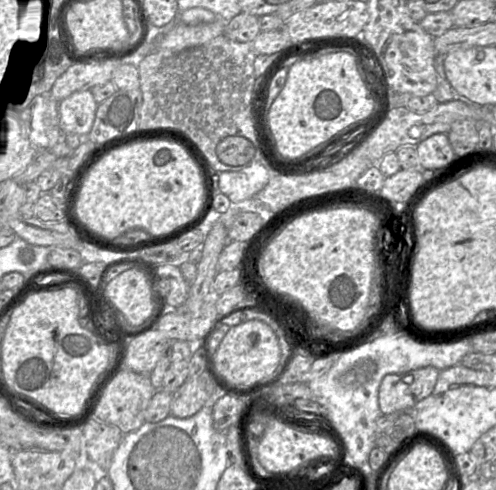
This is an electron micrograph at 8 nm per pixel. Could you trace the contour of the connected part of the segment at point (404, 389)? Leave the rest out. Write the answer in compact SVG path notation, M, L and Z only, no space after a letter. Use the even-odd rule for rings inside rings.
M426 366L406 373L387 374L379 388L381 413L409 412L419 401L432 393L439 373L439 369Z

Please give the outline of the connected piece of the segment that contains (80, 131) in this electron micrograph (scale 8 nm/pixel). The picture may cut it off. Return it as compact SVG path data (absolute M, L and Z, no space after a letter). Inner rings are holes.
M90 90L75 92L62 100L58 104L58 113L63 136L87 136L97 107Z

